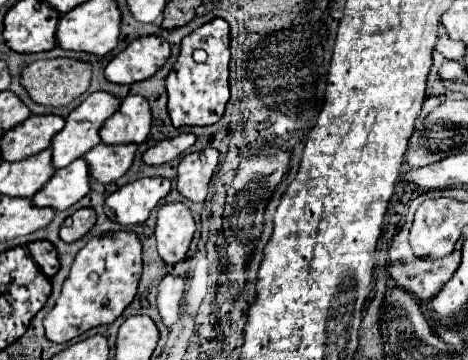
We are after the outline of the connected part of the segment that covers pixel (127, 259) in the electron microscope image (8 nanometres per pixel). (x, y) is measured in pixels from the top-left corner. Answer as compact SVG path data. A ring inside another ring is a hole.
M120 230L120 232L106 232L100 238L90 238L88 244L76 254L70 276L64 282L64 288L60 298L56 300L56 306L44 318L46 338L52 342L68 342L90 328L96 328L100 324L112 324L134 300L140 274L142 274L142 244L134 232ZM90 274L98 274L98 280L92 280Z

